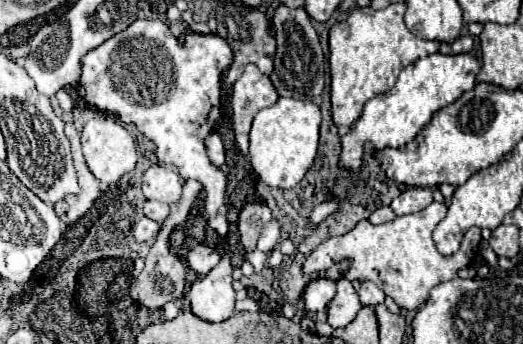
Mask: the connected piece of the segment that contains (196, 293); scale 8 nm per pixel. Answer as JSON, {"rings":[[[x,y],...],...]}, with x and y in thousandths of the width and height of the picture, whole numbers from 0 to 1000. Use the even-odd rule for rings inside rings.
{"rings":[[[430,703],[430,744],[423,762],[358,849],[365,907],[396,936],[426,936],[449,913],[449,843],[442,831],[438,709]]]}

